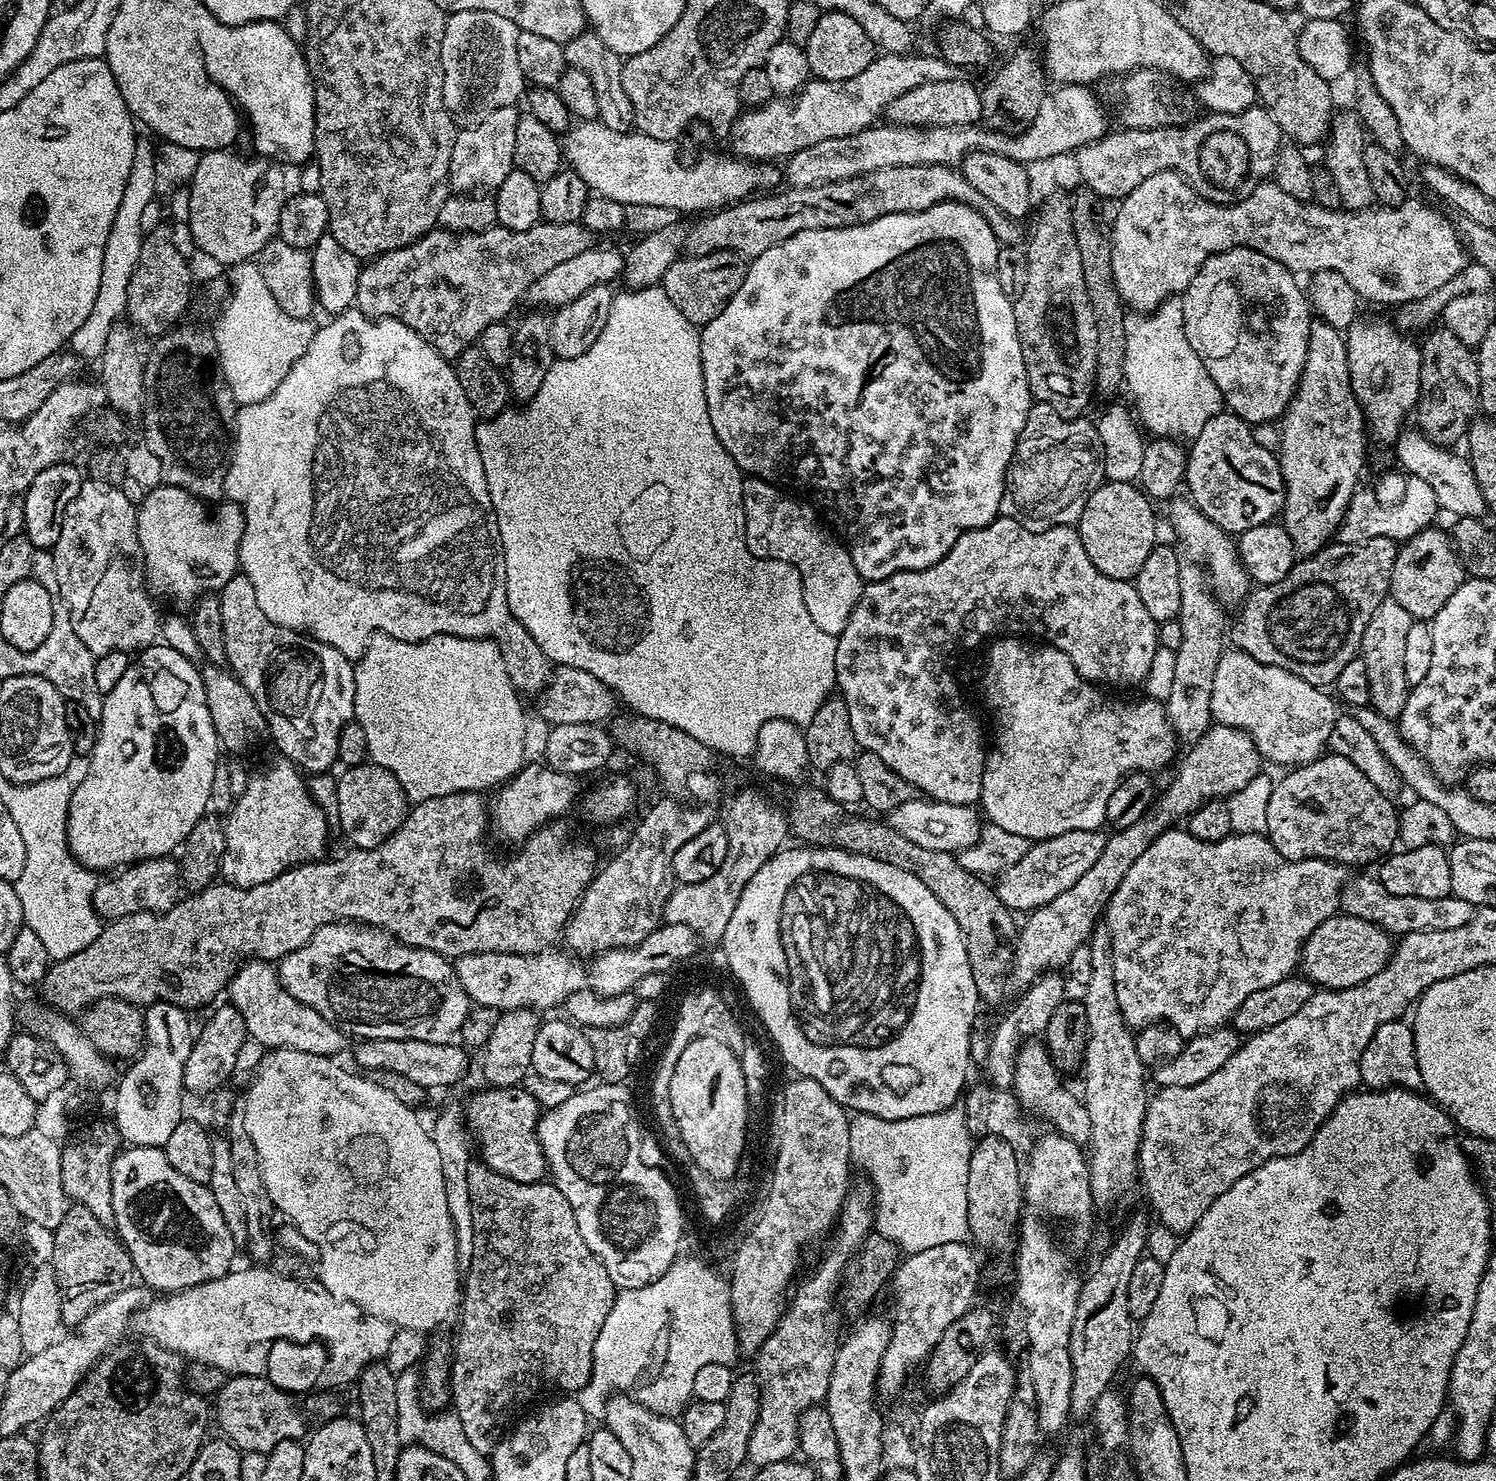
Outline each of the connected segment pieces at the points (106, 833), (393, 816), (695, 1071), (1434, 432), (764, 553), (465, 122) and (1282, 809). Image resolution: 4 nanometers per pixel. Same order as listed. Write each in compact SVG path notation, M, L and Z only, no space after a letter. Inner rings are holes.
M157 642L143 649L129 663L118 686L103 697L98 709L96 741L87 761L88 773L80 785L77 783L73 787L69 802L68 840L88 868L119 869L143 860L167 857L175 848L177 851L188 833L201 823L200 816L205 815L211 786L218 771L218 741L209 716L200 671L193 668L192 663L178 650Z
M373 762L344 768L341 773L336 776L338 802L335 819L340 819L340 828L353 849L376 848L396 833L410 811L410 801L404 788L395 774Z
M712 1034L697 1035L681 1049L670 1078L669 1100L674 1122L681 1132L683 1151L688 1152L691 1163L713 1180L724 1182L732 1171L737 1171L745 1155L750 1117L740 1057L723 1039L714 1037Z
M1437 326L1436 329L1433 330L1432 333L1429 334L1428 337L1424 340L1424 345L1421 343L1418 348L1418 392L1421 392L1424 397L1421 398L1417 404L1414 404L1414 412L1416 408L1416 423L1415 427L1419 429L1425 436L1427 436L1432 443L1441 445L1441 446L1452 446L1448 444L1452 444L1456 439L1463 437L1465 433L1467 433L1470 425L1473 423L1474 417L1472 417L1472 411L1477 411L1478 408L1478 396L1480 390L1480 361L1478 359L1477 353L1473 351L1473 349L1467 348L1462 341L1458 338L1454 338L1452 334L1450 334L1448 328L1443 326Z
M755 478L745 483L744 541L750 554L759 560L777 560L794 566L802 582L806 610L810 610L814 626L818 626L818 630L826 630L826 634L839 637L864 592L865 581L858 574L847 548L835 539L828 540L829 533L824 533L819 523L815 508L777 485Z
M482 10L454 12L447 17L440 43L440 65L444 71L444 104L457 129L473 128L499 107L510 107L526 92L516 57L517 27L498 14Z
M1324 754L1291 770L1273 783L1270 806L1266 806L1266 835L1286 859L1330 860L1341 866L1364 864L1367 860L1379 861L1392 848L1391 844L1397 843L1398 808L1380 793L1379 786L1372 781L1375 779L1353 760L1339 754Z

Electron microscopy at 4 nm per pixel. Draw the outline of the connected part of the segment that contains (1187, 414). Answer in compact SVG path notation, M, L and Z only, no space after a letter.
M1173 298L1171 300L1164 301L1159 308L1154 312L1149 312L1147 314L1136 314L1131 318L1125 319L1124 322L1124 379L1126 381L1126 388L1132 391L1132 396L1136 399L1135 411L1138 413L1140 411L1139 419L1142 421L1144 419L1143 427L1145 429L1153 428L1153 433L1156 434L1167 434L1172 438L1184 438L1180 436L1188 436L1187 438L1194 438L1202 430L1202 426L1206 426L1206 422L1210 422L1210 418L1215 416L1217 412L1221 411L1222 408L1222 397L1220 395L1220 388L1212 379L1208 376L1208 371L1206 366L1202 362L1202 358L1198 358L1198 354L1194 354L1194 346L1190 346L1188 341L1188 336L1184 332L1184 305L1179 299Z

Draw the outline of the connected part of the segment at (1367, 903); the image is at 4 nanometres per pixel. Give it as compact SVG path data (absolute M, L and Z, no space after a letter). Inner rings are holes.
M1371 875L1360 876L1356 881L1349 883L1342 894L1342 908L1349 916L1357 916L1368 920L1372 924L1378 924L1383 929L1400 928L1401 933L1421 932L1425 928L1438 928L1448 930L1454 926L1464 926L1475 918L1477 905L1466 902L1462 898L1446 895L1440 899L1399 896L1388 893L1380 882Z

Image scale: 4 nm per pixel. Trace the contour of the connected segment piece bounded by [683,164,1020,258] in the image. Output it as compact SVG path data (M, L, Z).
M947 164L890 166L861 172L848 180L814 184L810 188L794 186L790 190L778 196L758 194L703 215L685 234L683 251L689 256L735 252L741 258L755 258L775 244L786 242L794 238L794 234L802 234L806 230L853 228L883 216L924 212L935 204L945 202L965 204L979 212L1001 245L1015 245L1020 236L1020 228L1016 225L1019 223L1013 217L998 211L986 197L974 190L974 186L970 186L970 182L964 180L963 171Z

